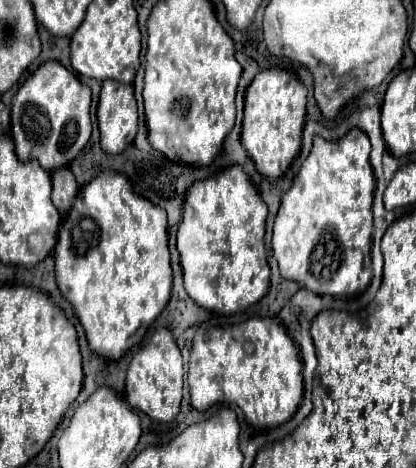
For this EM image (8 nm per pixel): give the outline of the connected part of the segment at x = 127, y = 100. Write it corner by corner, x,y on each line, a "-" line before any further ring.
104,80
96,116
100,128
100,146
108,154
122,152
134,140
138,130
136,114
134,88
130,84

